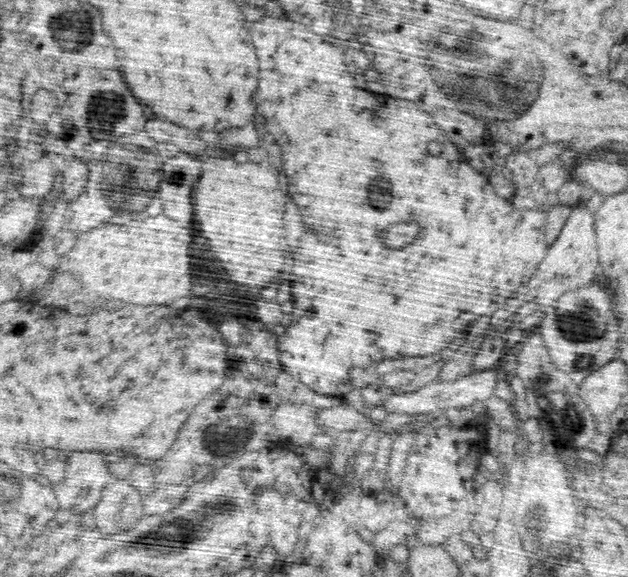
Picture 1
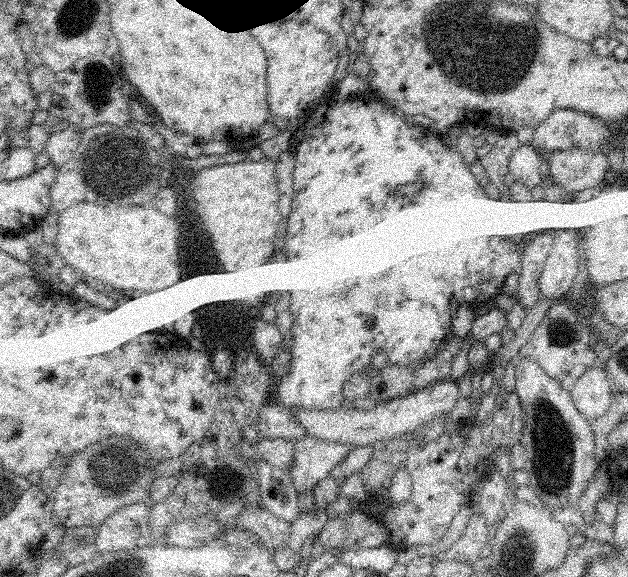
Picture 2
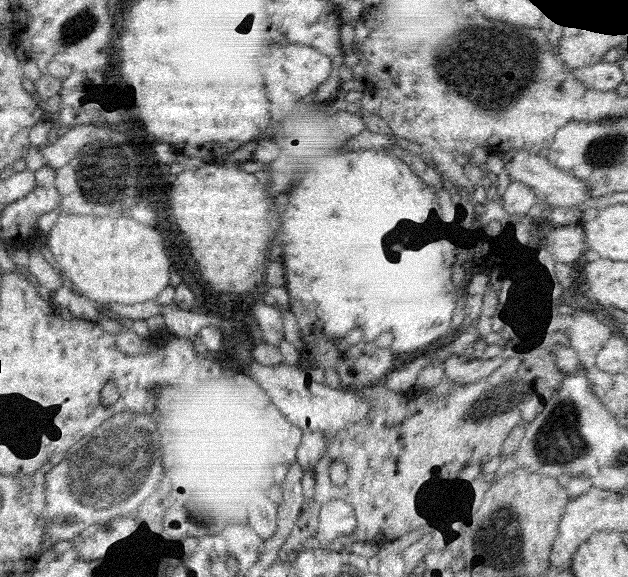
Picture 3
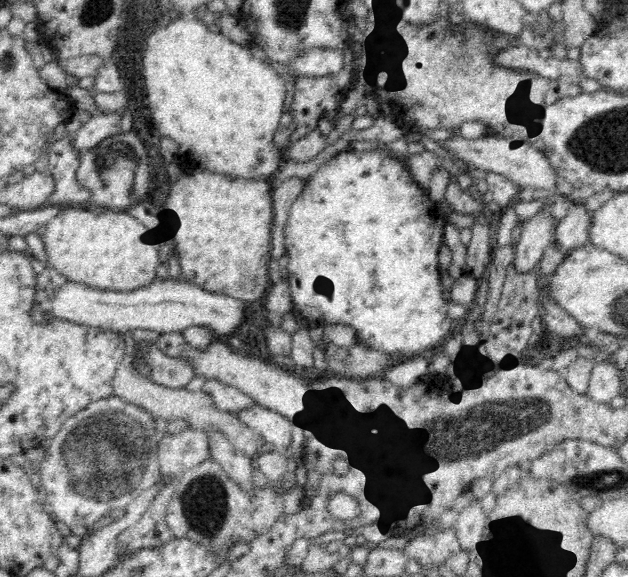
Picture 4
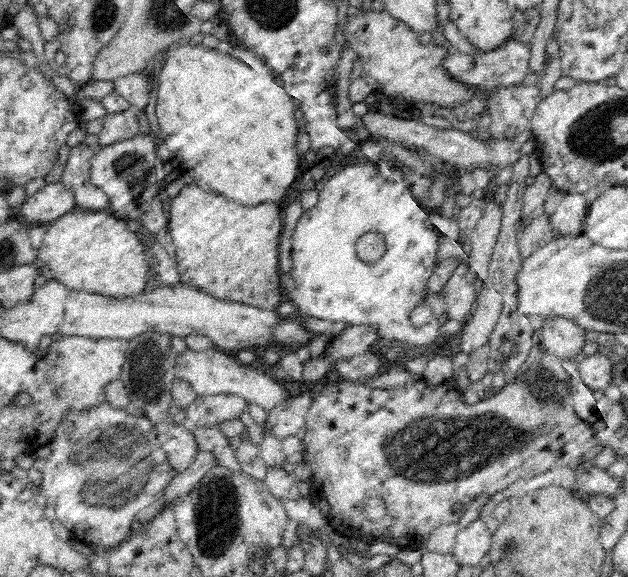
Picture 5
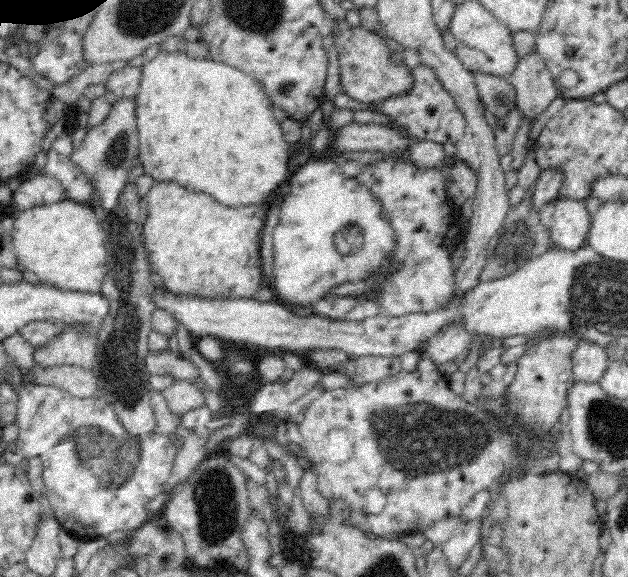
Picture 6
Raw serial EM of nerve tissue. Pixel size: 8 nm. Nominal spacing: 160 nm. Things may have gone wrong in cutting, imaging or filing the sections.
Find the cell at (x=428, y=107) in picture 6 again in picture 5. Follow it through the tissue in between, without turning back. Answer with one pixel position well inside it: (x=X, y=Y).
(x=486, y=70)

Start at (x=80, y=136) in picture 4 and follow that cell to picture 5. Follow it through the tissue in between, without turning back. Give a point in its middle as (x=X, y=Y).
(x=121, y=126)

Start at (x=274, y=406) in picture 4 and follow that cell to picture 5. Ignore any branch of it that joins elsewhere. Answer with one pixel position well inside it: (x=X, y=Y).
(x=212, y=373)

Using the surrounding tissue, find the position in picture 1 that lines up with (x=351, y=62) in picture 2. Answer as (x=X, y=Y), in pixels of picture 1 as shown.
(x=349, y=75)

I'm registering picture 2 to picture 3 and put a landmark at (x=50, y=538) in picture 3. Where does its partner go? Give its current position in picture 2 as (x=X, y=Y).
(x=58, y=531)

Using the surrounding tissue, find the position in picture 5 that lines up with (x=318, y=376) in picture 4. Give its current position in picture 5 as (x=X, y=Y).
(x=327, y=386)

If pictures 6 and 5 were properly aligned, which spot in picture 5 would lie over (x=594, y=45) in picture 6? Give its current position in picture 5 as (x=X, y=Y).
(x=596, y=33)

